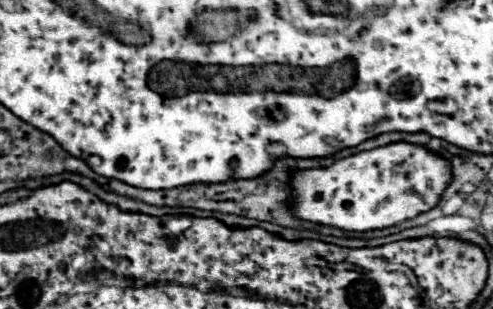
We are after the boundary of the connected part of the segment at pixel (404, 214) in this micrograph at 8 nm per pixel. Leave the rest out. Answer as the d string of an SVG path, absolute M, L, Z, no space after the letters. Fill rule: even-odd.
M391 142L389 146L373 148L343 158L323 170L295 170L291 174L291 186L293 186L291 208L297 218L311 220L315 224L329 224L341 230L365 232L365 230L395 226L403 220L415 218L435 208L441 200L441 194L445 192L445 186L449 186L451 180L453 174L449 174L449 162L445 162L445 158L429 154L425 146L413 146L409 142Z

